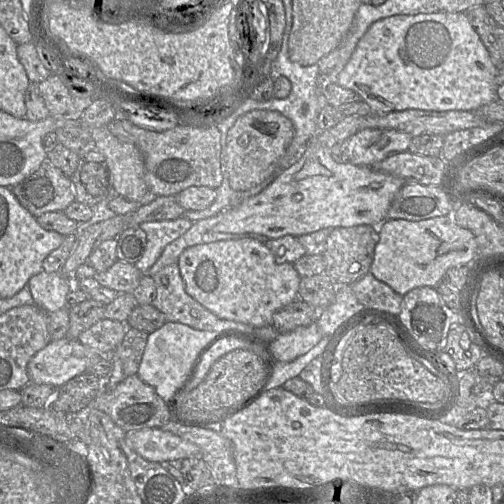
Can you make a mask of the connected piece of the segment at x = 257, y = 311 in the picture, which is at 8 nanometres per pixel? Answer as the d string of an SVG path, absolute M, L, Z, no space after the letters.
M251 238L220 240L185 249L177 263L186 292L218 317L264 327L272 325L273 314L298 298L301 277L293 264L279 263L265 244Z

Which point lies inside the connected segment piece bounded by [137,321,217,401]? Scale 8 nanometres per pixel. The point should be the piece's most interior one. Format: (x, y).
(170, 350)

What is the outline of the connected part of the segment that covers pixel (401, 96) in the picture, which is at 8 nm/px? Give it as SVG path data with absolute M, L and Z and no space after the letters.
M465 12L393 15L367 29L337 84L356 92L376 115L407 109L476 111L497 98L499 68Z

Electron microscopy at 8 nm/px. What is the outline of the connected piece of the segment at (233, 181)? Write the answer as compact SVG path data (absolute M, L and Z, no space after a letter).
M253 110L238 117L226 139L225 169L230 187L234 191L247 191L266 180L272 182L293 137L292 121L280 112Z

